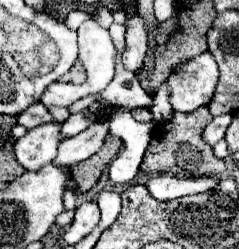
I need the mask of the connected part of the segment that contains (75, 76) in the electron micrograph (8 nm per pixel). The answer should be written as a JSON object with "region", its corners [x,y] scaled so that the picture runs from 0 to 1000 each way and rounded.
{"region":[[[318,249],[318,257],[310,257],[310,273],[293,273],[293,289],[276,297],[276,313],[259,313],[259,321],[301,329],[301,337],[343,337],[343,329],[360,321],[360,305],[351,305],[351,273]]]}

